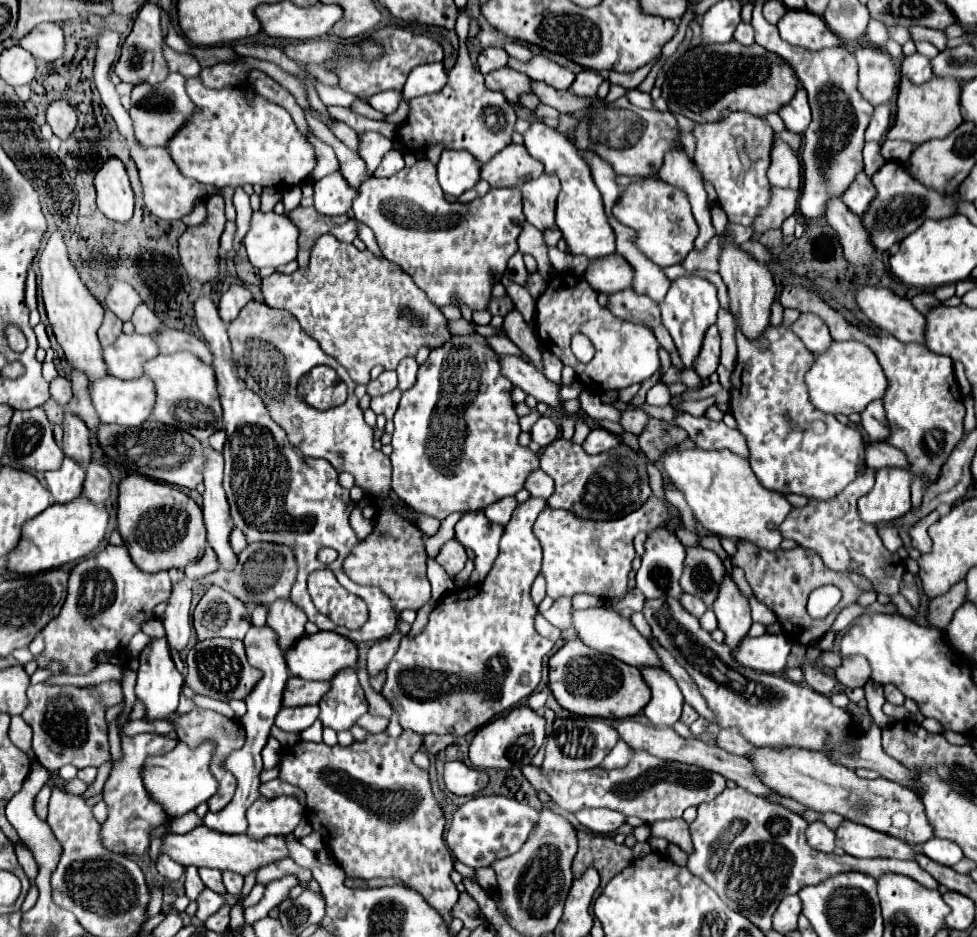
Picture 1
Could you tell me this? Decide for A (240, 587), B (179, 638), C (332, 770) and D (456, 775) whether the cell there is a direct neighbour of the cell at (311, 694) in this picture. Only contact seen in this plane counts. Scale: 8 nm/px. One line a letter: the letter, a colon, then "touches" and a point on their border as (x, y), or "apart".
A: apart
B: apart
C: apart
D: apart

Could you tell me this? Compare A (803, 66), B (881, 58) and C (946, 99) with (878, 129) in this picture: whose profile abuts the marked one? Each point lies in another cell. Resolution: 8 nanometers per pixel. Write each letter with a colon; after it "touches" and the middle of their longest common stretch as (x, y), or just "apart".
A: touches (869, 123)
B: touches (883, 103)
C: touches (890, 126)

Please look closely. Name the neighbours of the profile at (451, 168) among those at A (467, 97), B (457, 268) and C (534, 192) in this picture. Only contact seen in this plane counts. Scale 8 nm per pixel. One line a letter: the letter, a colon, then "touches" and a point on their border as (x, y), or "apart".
A: touches (467, 152)
B: touches (438, 182)
C: apart

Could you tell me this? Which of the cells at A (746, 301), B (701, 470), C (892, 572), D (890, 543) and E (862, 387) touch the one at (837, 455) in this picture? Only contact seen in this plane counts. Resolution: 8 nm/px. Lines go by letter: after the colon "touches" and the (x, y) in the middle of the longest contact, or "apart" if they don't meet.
A: touches (755, 339)
B: touches (760, 482)
C: touches (837, 493)
D: apart
E: touches (808, 394)

